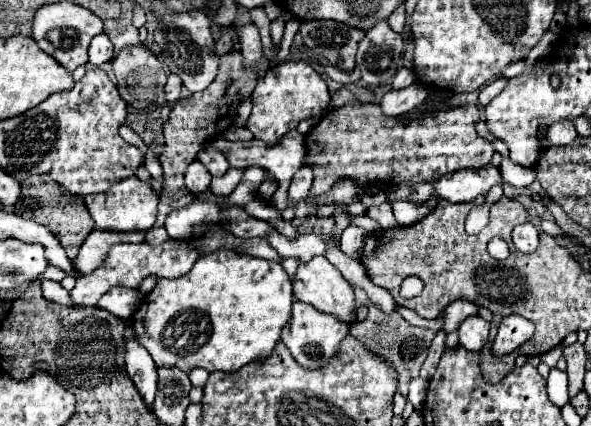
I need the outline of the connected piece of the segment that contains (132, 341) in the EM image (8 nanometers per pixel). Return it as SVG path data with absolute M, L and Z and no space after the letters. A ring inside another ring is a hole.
M127 325L125 329L125 371L129 379L137 387L139 395L145 399L145 405L151 407L157 391L157 365L151 355L137 343L133 329Z

